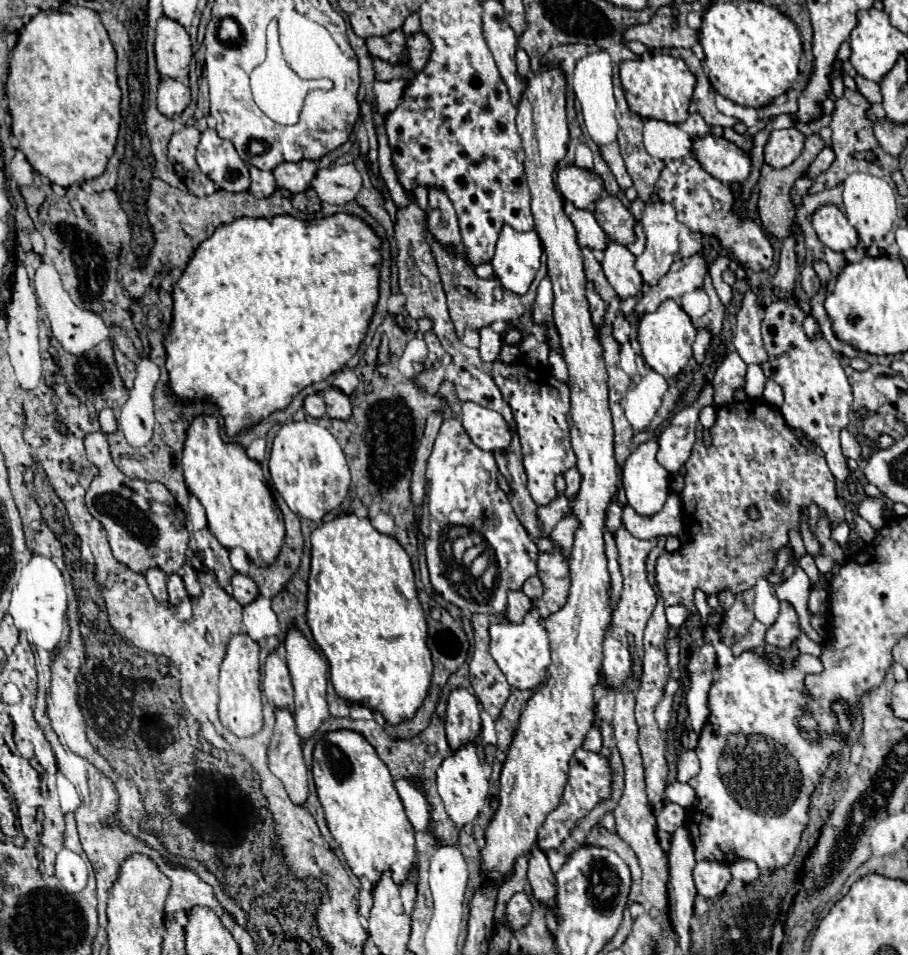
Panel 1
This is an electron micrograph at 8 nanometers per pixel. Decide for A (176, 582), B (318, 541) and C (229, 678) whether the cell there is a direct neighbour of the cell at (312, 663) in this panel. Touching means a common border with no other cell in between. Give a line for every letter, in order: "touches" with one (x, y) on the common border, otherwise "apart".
A: apart
B: touches (326, 663)
C: apart

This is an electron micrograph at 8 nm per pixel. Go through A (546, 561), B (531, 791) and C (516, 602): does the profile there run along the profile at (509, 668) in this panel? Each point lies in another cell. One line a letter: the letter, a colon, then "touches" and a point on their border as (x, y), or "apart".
A: touches (537, 614)
B: touches (550, 655)
C: touches (519, 621)

